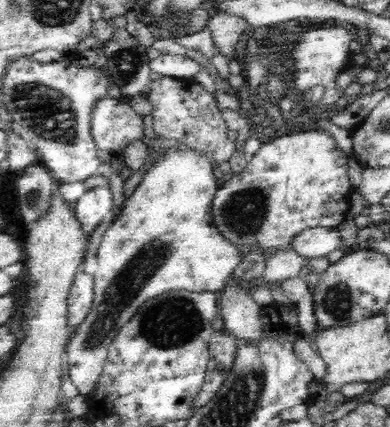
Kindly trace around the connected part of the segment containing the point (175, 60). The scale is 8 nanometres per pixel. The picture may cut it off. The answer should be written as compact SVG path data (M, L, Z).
M161 54L150 61L150 71L160 76L192 79L196 73L204 71L204 65L197 63L186 54Z

